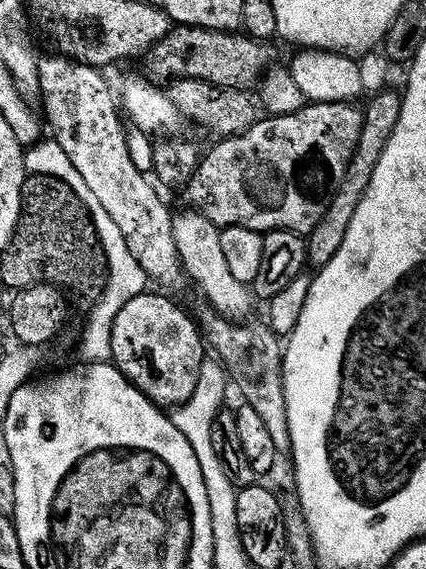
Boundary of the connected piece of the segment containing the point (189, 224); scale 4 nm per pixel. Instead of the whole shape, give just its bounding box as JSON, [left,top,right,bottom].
[172,211,254,321]

